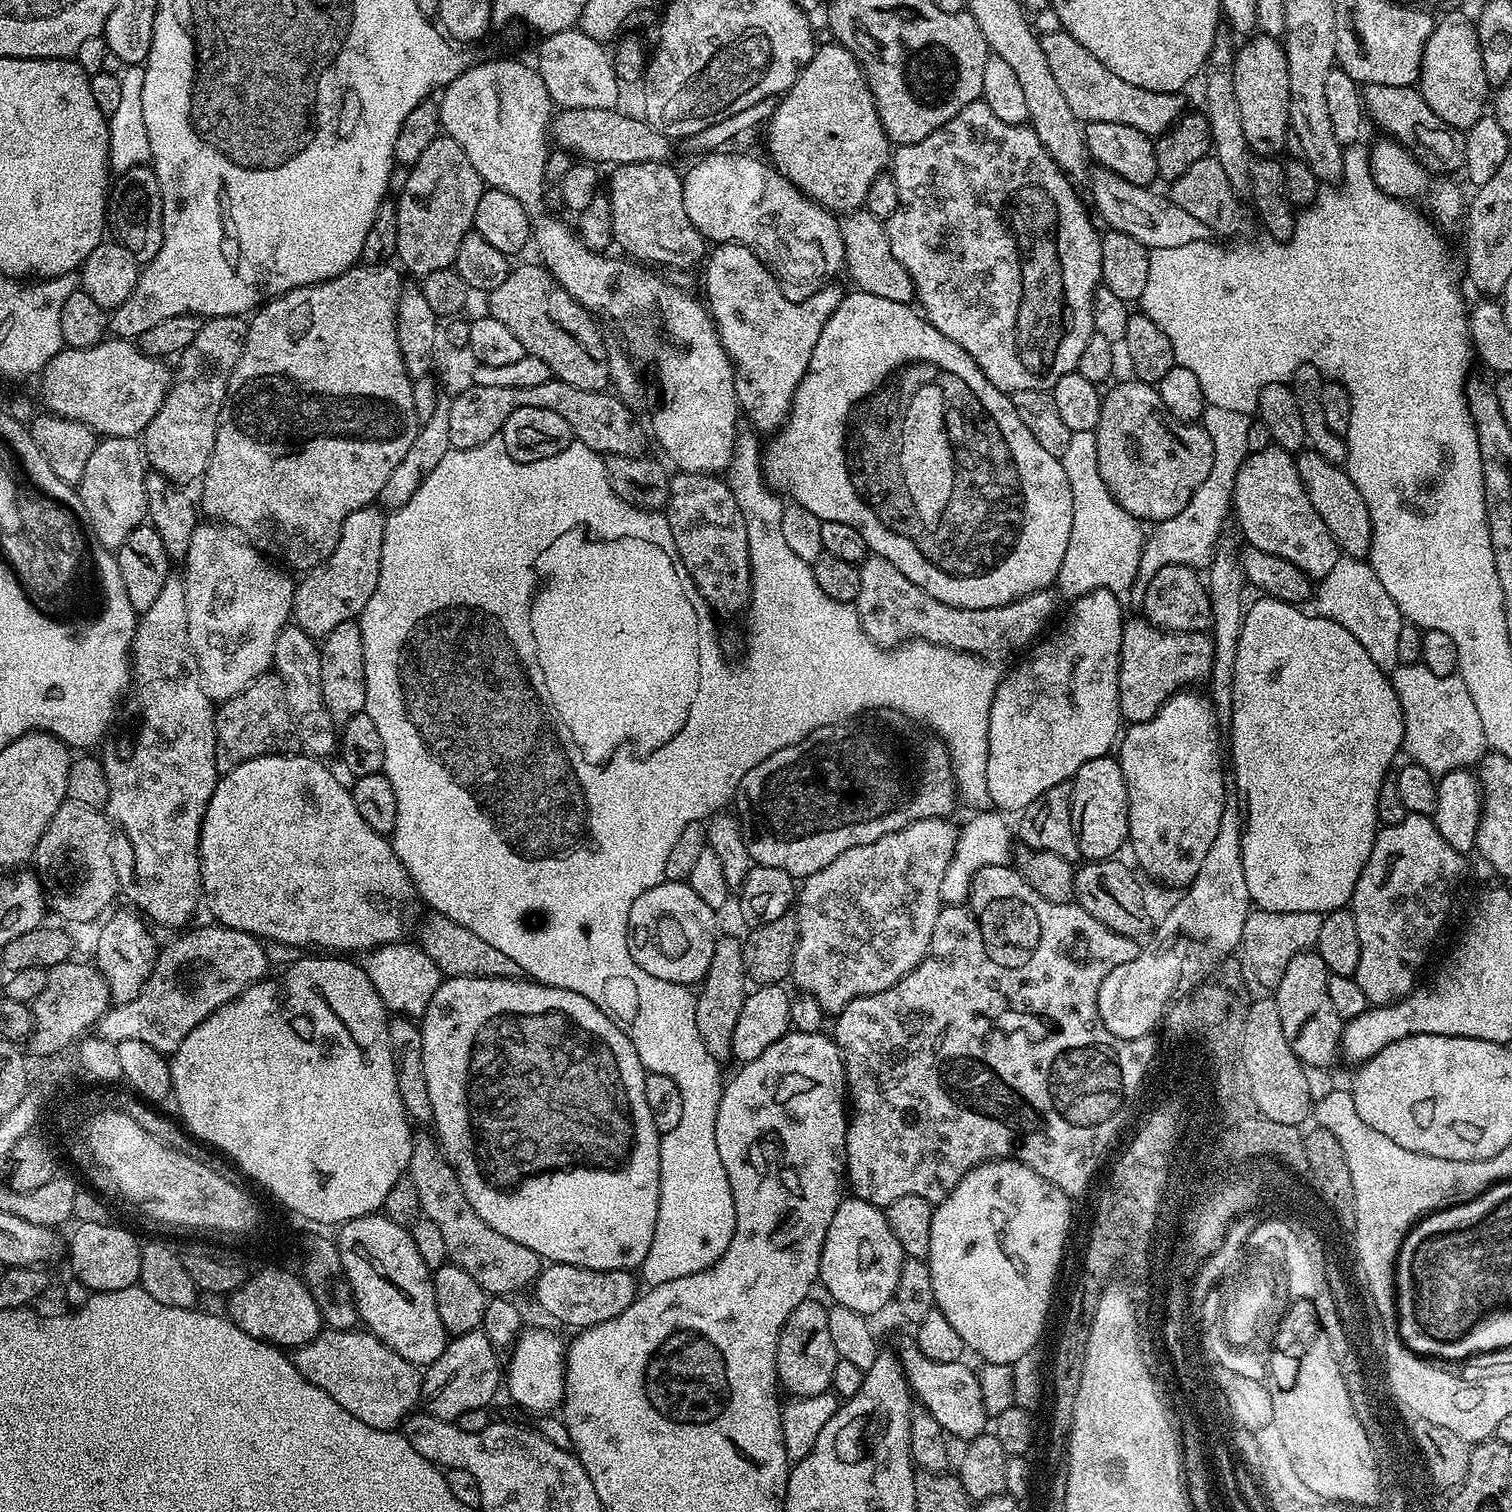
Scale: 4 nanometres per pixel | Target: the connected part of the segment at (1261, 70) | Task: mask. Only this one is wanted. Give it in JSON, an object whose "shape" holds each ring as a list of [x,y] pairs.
{"shape":[[[1263,34],[1253,35],[1244,45],[1237,47],[1232,61],[1234,97],[1238,118],[1248,140],[1248,147],[1256,154],[1276,154],[1285,151],[1288,130],[1288,63],[1283,43]]]}

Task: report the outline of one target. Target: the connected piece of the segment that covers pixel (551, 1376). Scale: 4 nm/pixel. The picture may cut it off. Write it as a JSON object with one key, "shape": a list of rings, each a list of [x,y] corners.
{"shape":[[[525,1327],[516,1337],[510,1349],[506,1371],[502,1376],[502,1384],[508,1388],[508,1396],[520,1408],[537,1414],[552,1414],[564,1402],[564,1361],[566,1359],[565,1341],[560,1341],[552,1332],[544,1328]]]}

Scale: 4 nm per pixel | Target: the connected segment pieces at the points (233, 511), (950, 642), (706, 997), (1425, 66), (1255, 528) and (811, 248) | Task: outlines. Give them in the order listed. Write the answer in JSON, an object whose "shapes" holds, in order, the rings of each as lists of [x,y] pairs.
{"shapes":[[[[387,263],[353,266],[332,280],[283,292],[275,300],[267,301],[251,317],[252,321],[247,321],[248,333],[244,339],[244,349],[228,379],[228,395],[220,414],[220,422],[216,425],[214,450],[210,454],[208,469],[202,477],[204,485],[200,488],[198,504],[203,515],[204,512],[208,515],[205,517],[223,522],[247,540],[257,552],[281,565],[289,564],[292,568],[304,568],[303,570],[318,567],[340,540],[342,522],[351,512],[371,505],[379,497],[386,478],[390,478],[394,466],[402,460],[416,440],[418,421],[412,397],[412,380],[404,369],[396,337],[396,304],[402,291],[401,273],[388,267],[392,266]]],[[[872,554],[861,560],[858,567],[860,581],[854,607],[860,619],[860,629],[873,644],[882,648],[894,648],[905,642],[923,642],[988,658],[993,655],[991,652],[1004,652],[1007,648],[1020,648],[1028,643],[1031,645],[1041,635],[1039,632],[1056,608],[1056,600],[1051,596],[1053,593],[1048,590],[1019,596],[997,608],[955,608],[930,598],[930,594],[914,586],[914,582],[910,582],[910,578],[906,578],[906,574],[902,574],[902,570],[886,558]]],[[[721,935],[714,946],[714,958],[710,958],[708,973],[704,975],[696,996],[696,1021],[698,1034],[706,1046],[706,1050],[717,1062],[732,1060],[732,1035],[734,1022],[738,1022],[738,1014],[746,995],[746,977],[744,975],[744,959],[742,944],[732,936]]],[[[1454,11],[1435,21],[1422,54],[1418,89],[1442,122],[1457,130],[1467,130],[1485,111],[1484,99],[1490,85],[1482,70],[1480,43],[1473,17]]],[[[1275,446],[1249,452],[1237,472],[1231,507],[1234,520],[1236,516],[1251,547],[1294,562],[1298,570],[1316,582],[1322,581],[1333,569],[1338,559],[1336,540],[1326,530],[1326,522],[1318,518],[1318,510],[1314,510],[1302,486],[1293,453]]],[[[721,150],[701,155],[696,165],[683,173],[682,198],[692,225],[704,235],[705,241],[716,244],[744,244],[768,266],[784,292],[794,304],[809,300],[829,283],[836,271],[845,267],[844,243],[837,217],[809,200],[804,193],[785,180],[767,163],[762,164],[740,152]]]]}

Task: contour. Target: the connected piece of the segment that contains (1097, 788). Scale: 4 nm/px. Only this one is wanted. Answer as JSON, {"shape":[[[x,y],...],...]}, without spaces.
{"shape":[[[1109,754],[1090,758],[1070,780],[1072,789],[1072,830],[1085,861],[1110,860],[1128,840],[1128,787],[1119,759]]]}

